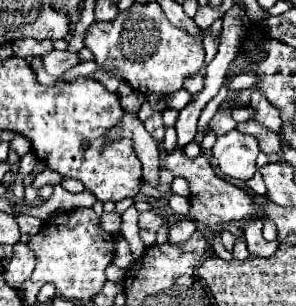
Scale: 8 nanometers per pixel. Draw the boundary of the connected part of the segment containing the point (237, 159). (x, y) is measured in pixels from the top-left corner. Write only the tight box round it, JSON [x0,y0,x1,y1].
[211,130,261,180]

